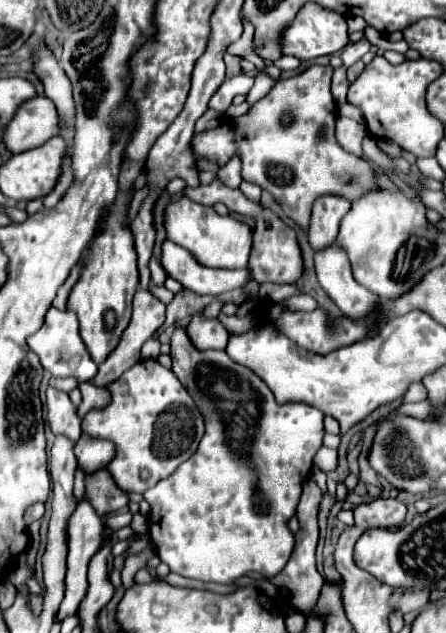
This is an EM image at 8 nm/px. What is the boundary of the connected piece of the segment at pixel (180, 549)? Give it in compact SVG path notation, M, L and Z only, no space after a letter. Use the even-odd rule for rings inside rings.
M200 313L192 317L186 329L174 331L172 351L192 353L188 361L184 361L184 355L174 355L172 371L204 415L206 433L198 451L186 463L144 493L144 499L150 503L148 531L156 555L178 575L214 583L232 583L246 573L278 575L286 567L294 551L294 533L288 529L288 519L296 515L302 485L312 471L312 459L324 439L322 411L306 403L276 403L266 383L254 371L234 363L226 351L208 351L224 349L228 337L230 333L218 319L204 319Z

